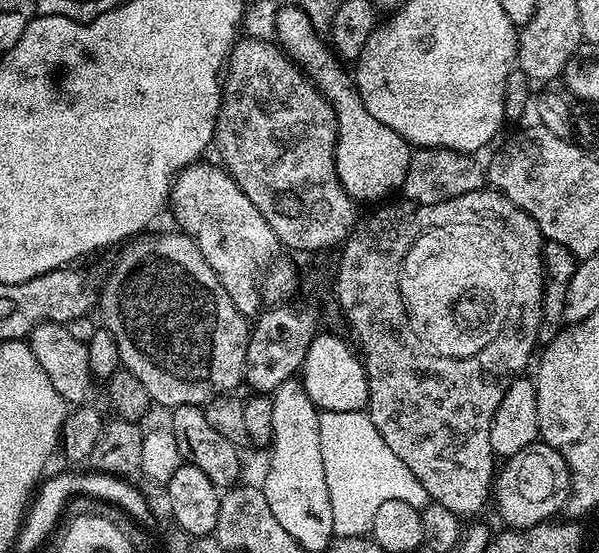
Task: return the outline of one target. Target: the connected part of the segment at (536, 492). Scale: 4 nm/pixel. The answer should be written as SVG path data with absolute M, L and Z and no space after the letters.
M542 441L533 442L508 458L498 470L493 487L493 501L499 505L499 515L508 528L526 528L548 522L566 508L570 495L571 470L565 457L556 455L555 450Z

